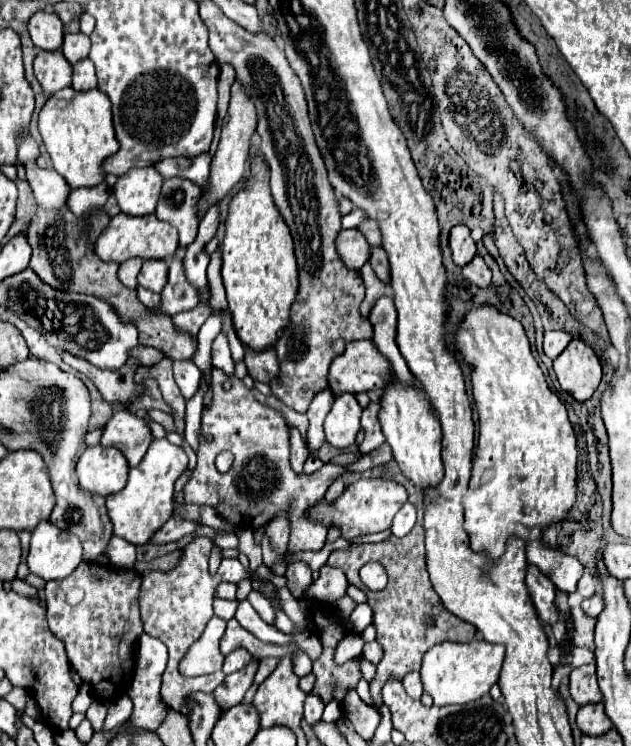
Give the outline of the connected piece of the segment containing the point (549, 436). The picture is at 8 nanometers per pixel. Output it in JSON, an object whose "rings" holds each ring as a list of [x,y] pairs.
{"rings":[[[477,307],[471,313],[467,313],[467,317],[463,319],[463,323],[457,329],[457,339],[455,339],[455,347],[463,353],[465,361],[475,369],[471,373],[471,381],[473,381],[473,397],[477,403],[477,413],[479,413],[479,441],[477,441],[477,449],[475,449],[475,459],[473,459],[473,469],[471,469],[471,479],[469,479],[469,491],[463,497],[463,509],[465,509],[465,523],[463,529],[469,535],[469,545],[475,553],[485,553],[491,561],[497,561],[503,553],[505,553],[505,543],[509,537],[515,537],[515,527],[517,525],[525,525],[529,531],[531,529],[541,529],[545,531],[551,525],[557,525],[561,521],[565,521],[569,517],[571,507],[575,505],[577,499],[577,439],[573,433],[573,427],[567,419],[567,409],[565,405],[559,401],[559,397],[549,391],[547,383],[545,383],[545,375],[539,369],[537,361],[533,359],[527,335],[521,327],[519,321],[515,321],[513,317],[499,313],[495,307]]]}

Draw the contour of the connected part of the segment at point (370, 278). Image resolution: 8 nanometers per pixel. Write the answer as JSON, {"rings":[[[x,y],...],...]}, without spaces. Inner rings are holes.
{"rings":[[[369,263],[361,267],[361,275],[363,275],[363,283],[365,283],[365,301],[363,301],[363,305],[361,305],[361,311],[363,311],[365,317],[367,317],[367,315],[369,315],[369,309],[373,307],[373,303],[375,303],[379,297],[383,297],[385,293],[389,293],[389,291],[387,291],[387,287],[377,279],[377,275],[375,275],[375,271],[371,269]]]}

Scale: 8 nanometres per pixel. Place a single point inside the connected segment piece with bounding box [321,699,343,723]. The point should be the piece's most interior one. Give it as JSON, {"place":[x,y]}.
{"place":[332,712]}

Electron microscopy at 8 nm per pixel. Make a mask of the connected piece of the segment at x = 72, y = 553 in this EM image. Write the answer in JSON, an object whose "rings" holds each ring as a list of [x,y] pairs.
{"rings":[[[43,521],[31,535],[27,563],[29,571],[45,581],[65,579],[81,563],[81,543],[73,533],[61,531],[53,523]]]}

